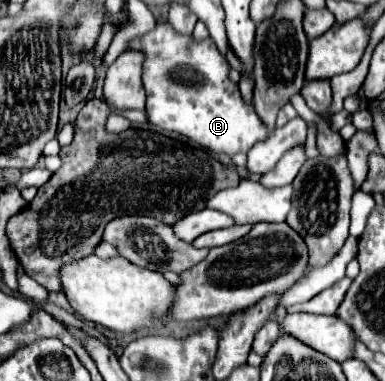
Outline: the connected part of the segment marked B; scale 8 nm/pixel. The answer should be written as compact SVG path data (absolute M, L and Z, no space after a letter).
M167 16L155 18L155 28L135 36L129 40L127 50L141 52L145 56L143 60L143 86L147 92L147 120L153 128L161 132L177 132L185 136L189 142L195 142L197 146L205 150L213 150L215 154L229 154L231 158L237 152L249 152L253 144L265 140L269 130L261 124L259 116L255 114L251 104L245 104L239 96L237 84L229 84L229 76L225 68L225 60L221 60L221 54L217 54L217 46L213 40L195 40L191 34L177 32Z

